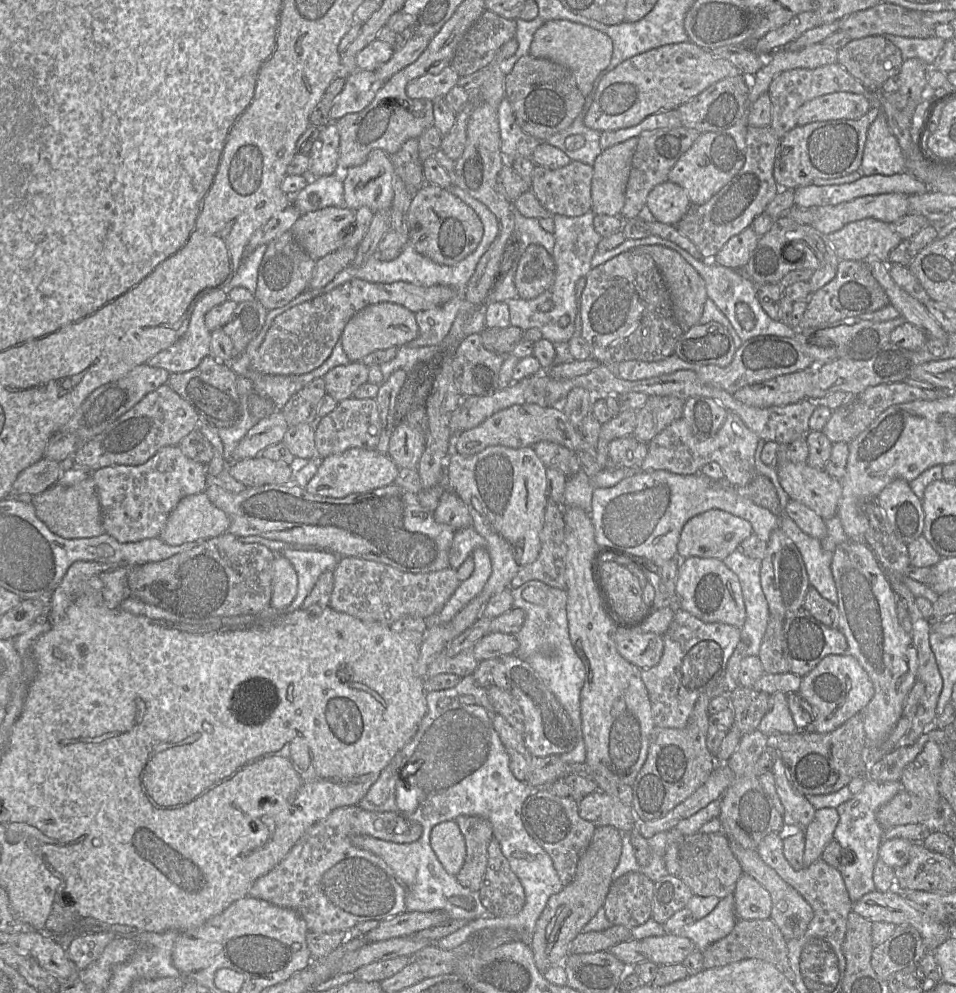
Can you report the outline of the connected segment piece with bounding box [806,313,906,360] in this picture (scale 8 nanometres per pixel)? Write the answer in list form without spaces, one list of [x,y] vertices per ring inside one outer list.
[[[899,313],[896,318],[884,322],[862,320],[853,325],[842,324],[824,329],[821,335],[806,341],[818,347],[834,346],[838,358],[868,360],[891,342],[891,332],[905,321]]]

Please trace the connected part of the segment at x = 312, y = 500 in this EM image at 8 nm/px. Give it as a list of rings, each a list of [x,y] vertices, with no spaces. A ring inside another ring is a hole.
[[[199,418],[196,429],[208,439],[214,451],[206,466],[205,493],[211,503],[228,516],[228,531],[235,536],[260,536],[298,549],[325,550],[338,557],[358,557],[409,573],[428,573],[450,567],[449,550],[456,530],[450,525],[437,523],[433,512],[420,504],[418,494],[395,483],[344,498],[312,495],[294,483],[268,484],[231,493],[215,482],[229,465],[223,456],[218,428]]]

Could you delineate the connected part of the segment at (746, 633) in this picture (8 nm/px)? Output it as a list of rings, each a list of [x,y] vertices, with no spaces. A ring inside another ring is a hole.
[[[738,548],[723,562],[737,575],[745,603],[746,620],[741,628],[741,640],[747,644],[744,657],[758,656],[770,618],[760,580],[762,560],[750,558]]]

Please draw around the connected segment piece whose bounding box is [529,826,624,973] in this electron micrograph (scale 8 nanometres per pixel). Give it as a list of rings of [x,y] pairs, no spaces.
[[[612,826],[596,827],[589,846],[578,861],[573,880],[568,885],[564,886],[560,892],[550,896],[548,899],[543,912],[537,920],[534,933],[529,941],[535,965],[541,973],[564,962],[569,955],[570,943],[604,905],[606,896],[612,884],[612,874],[618,866],[622,853],[623,835],[624,834],[620,830]]]

